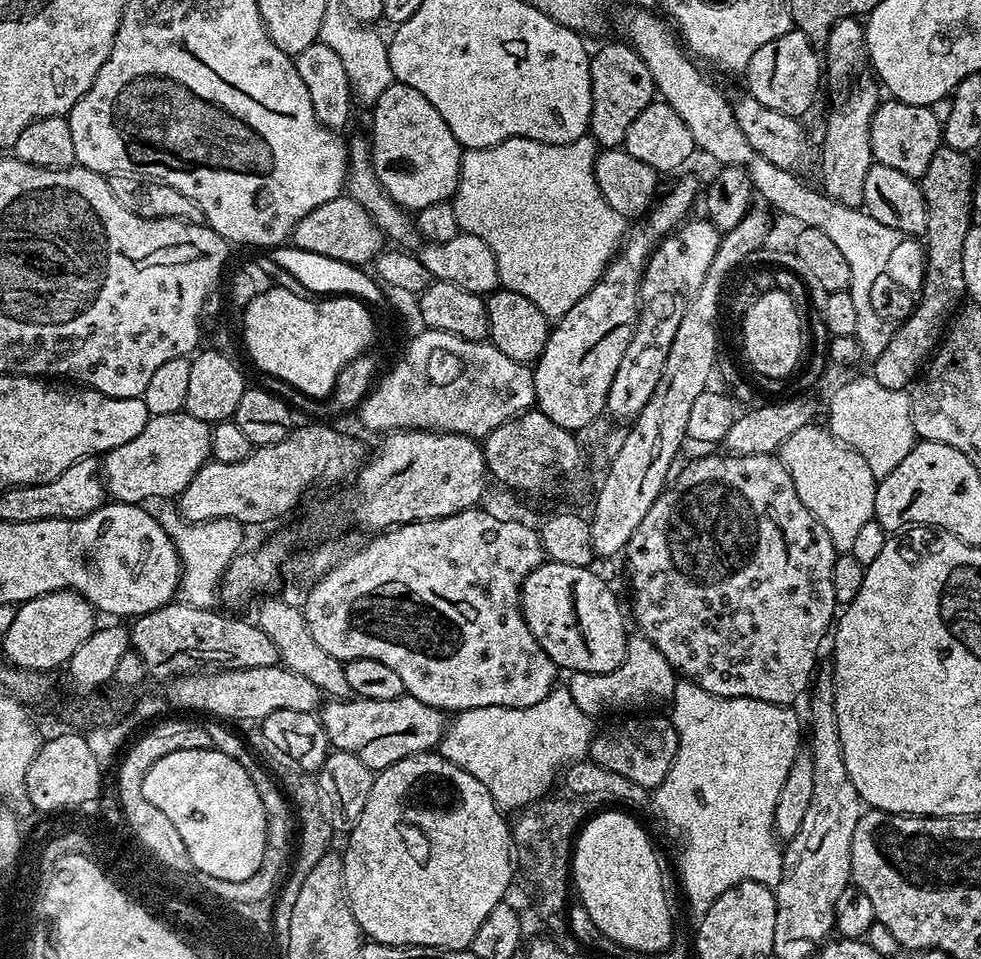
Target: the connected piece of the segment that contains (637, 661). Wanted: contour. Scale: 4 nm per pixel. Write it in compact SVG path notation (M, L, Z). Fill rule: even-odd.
M639 634L629 635L628 649L623 662L612 672L606 674L590 674L589 672L573 672L567 677L566 687L570 690L570 698L578 702L578 710L582 710L589 718L604 716L607 712L624 712L629 710L648 710L651 704L671 701L677 672L662 658L662 650L654 646Z

